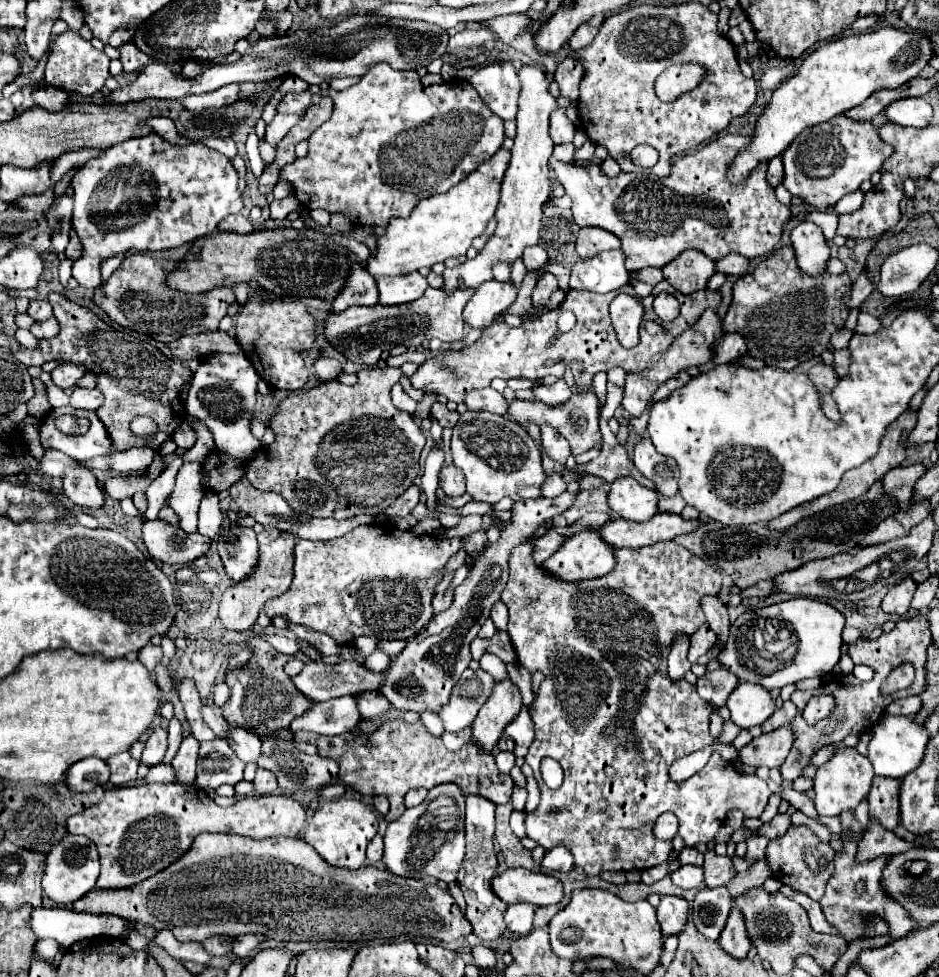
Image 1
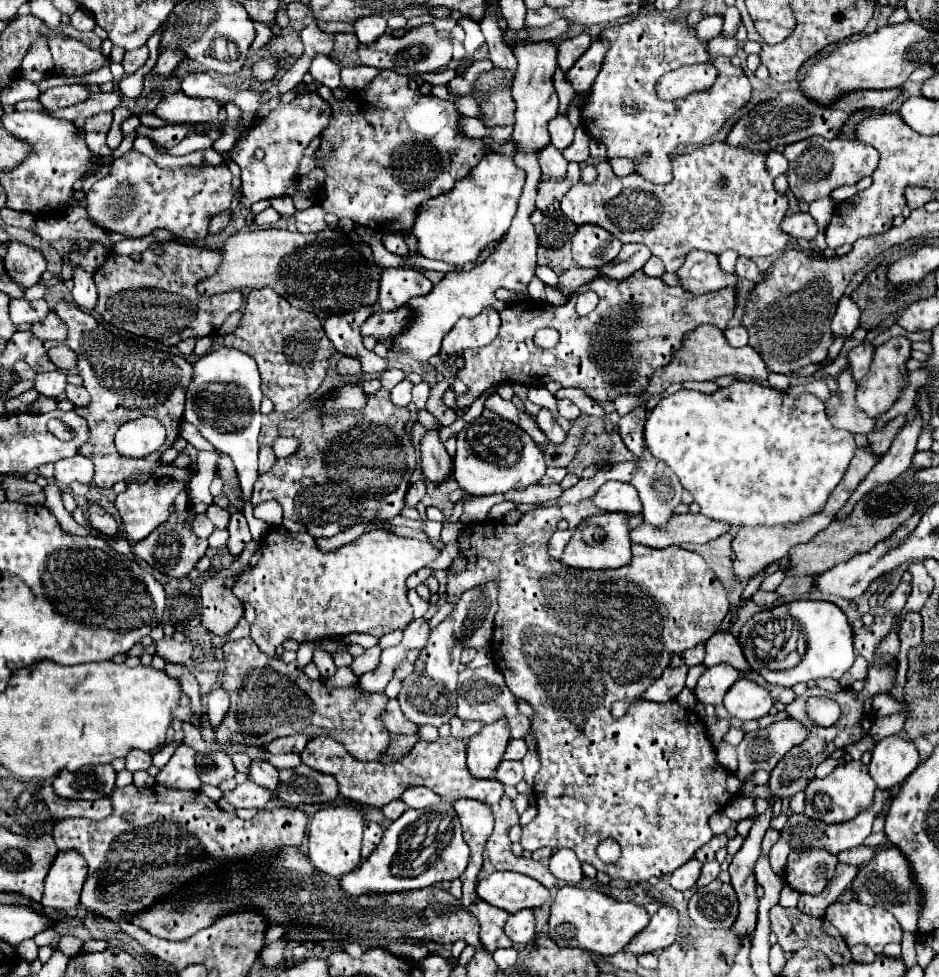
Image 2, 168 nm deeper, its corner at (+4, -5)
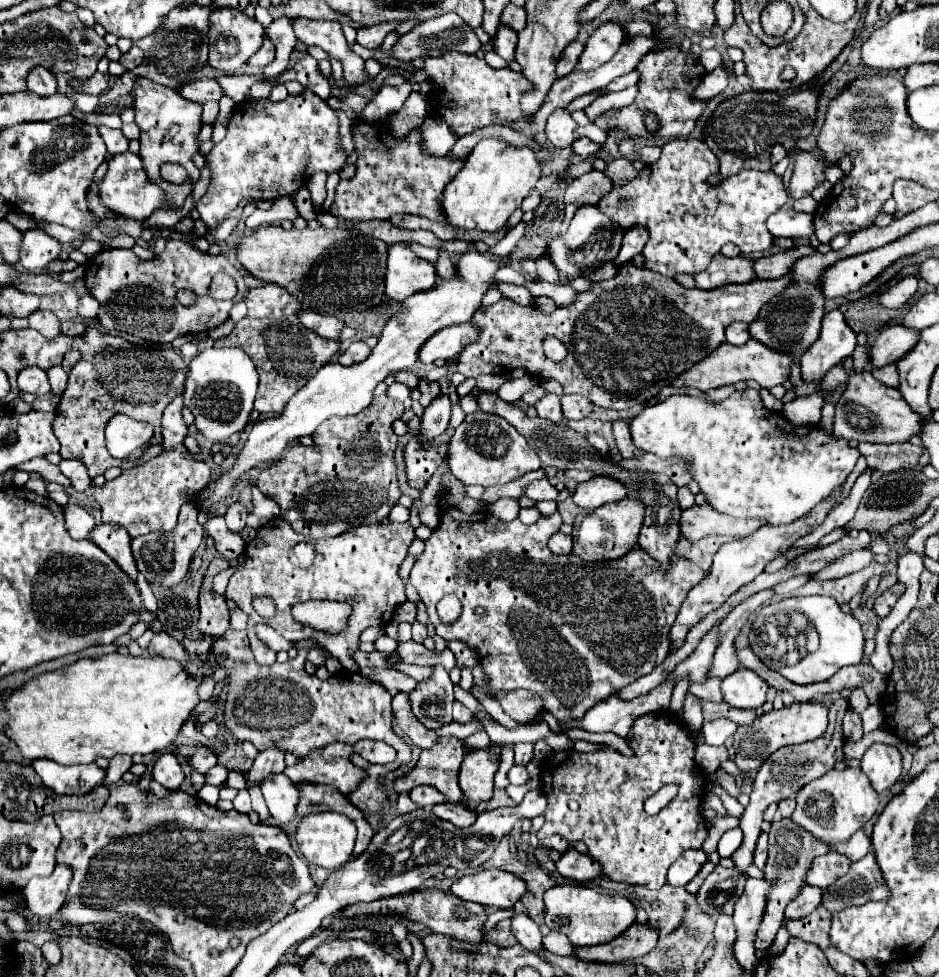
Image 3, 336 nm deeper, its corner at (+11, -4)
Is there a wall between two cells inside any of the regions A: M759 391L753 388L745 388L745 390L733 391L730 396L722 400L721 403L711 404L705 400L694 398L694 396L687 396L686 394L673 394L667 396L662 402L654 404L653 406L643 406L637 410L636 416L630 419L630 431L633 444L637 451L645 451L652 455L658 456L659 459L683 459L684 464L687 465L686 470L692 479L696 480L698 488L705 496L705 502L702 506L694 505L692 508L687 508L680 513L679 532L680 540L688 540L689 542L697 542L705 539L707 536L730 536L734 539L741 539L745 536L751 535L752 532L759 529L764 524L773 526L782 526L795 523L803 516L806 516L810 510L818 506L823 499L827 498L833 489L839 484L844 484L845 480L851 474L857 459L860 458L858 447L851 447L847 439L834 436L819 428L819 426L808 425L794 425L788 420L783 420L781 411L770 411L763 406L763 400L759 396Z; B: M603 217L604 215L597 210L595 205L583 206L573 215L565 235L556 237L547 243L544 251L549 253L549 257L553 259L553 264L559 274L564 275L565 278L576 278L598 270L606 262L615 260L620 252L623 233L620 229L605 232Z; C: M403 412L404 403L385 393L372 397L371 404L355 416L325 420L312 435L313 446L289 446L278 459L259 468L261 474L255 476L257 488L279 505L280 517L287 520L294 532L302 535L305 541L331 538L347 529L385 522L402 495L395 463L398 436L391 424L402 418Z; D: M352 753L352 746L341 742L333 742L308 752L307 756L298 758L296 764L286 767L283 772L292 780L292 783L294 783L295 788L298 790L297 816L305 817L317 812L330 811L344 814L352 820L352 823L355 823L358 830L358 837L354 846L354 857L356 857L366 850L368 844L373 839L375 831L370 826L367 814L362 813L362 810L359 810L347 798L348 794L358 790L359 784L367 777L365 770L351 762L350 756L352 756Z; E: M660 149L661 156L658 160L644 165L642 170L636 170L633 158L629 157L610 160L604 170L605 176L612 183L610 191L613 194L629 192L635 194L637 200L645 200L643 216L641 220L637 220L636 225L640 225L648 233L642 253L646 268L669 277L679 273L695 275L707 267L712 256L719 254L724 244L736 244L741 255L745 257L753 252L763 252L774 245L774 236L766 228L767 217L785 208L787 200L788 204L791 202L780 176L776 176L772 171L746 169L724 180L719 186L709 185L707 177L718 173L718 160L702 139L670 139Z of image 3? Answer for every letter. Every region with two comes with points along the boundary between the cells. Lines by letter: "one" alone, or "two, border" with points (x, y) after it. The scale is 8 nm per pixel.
A: two, border (705, 503), (724, 514), (738, 518), (757, 518), (764, 523)
B: one
C: one
D: two, border (294, 783), (300, 780), (329, 783), (346, 796)
E: one

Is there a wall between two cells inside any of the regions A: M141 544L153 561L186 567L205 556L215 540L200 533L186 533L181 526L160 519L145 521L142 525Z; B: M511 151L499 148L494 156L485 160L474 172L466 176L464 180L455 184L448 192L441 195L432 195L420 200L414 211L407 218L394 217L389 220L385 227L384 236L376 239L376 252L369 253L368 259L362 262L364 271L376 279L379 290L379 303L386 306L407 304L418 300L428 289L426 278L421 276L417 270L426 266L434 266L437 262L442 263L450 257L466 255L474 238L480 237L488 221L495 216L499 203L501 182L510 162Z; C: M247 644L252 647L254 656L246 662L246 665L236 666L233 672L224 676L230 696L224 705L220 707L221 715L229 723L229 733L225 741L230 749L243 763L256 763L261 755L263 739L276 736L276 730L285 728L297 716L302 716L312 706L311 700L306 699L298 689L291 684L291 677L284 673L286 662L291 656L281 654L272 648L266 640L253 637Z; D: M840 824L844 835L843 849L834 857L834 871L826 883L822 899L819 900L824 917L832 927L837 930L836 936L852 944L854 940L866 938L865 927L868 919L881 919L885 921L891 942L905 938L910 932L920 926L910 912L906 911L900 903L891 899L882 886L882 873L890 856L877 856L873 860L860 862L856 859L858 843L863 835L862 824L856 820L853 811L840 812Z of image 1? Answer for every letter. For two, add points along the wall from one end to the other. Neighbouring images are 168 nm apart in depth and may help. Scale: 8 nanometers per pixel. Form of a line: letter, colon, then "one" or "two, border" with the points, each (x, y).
A: one
B: two, border (416, 271), (409, 271), (402, 275), (380, 275), (376, 279)
C: two, border (229, 723), (235, 723), (248, 731), (252, 731), (262, 739)
D: one

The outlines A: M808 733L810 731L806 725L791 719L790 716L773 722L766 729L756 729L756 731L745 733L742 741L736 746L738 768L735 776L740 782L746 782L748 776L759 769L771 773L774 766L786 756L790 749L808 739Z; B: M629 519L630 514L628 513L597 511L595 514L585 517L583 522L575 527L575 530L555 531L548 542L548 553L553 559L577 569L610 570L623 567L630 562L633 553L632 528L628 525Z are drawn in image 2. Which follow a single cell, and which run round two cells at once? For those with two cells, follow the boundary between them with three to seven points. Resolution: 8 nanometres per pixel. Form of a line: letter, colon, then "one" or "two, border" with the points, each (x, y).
A: one
B: two, border (573, 530), (566, 545), (560, 559)

